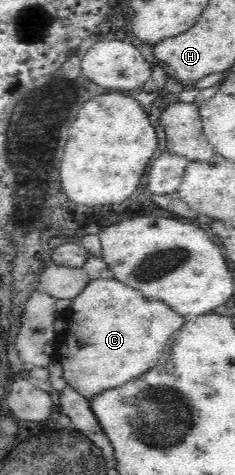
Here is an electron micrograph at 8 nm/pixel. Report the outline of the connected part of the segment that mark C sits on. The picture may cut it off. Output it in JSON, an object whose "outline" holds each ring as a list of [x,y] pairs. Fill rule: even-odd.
{"outline":[[[115,278],[91,280],[85,290],[72,299],[68,315],[71,325],[75,323],[81,325],[83,329],[78,329],[81,332],[80,338],[72,340],[74,346],[72,352],[61,359],[64,378],[67,385],[86,398],[126,384],[127,381],[145,373],[147,369],[155,367],[159,355],[165,351],[167,339],[177,329],[181,329],[185,321],[182,315],[171,311],[171,308],[163,305],[161,301],[147,301],[141,293],[137,293],[135,289],[127,287]]]}

